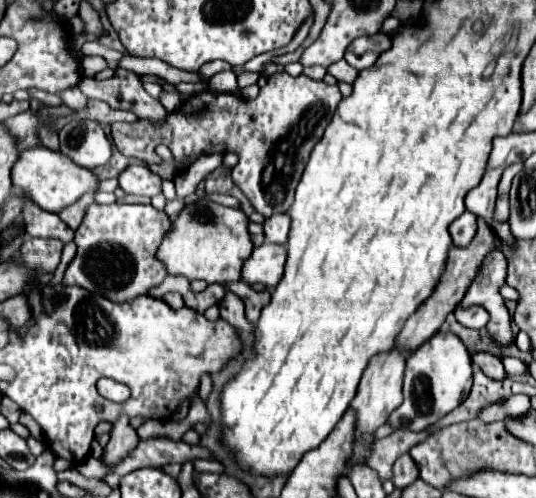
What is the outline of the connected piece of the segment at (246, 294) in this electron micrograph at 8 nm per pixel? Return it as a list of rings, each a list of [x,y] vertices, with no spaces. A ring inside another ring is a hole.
[[[236,281],[236,283],[224,283],[224,285],[214,285],[212,289],[230,289],[232,293],[236,293],[242,301],[244,301],[244,307],[246,307],[246,319],[250,323],[258,321],[258,309],[270,299],[270,293],[268,291],[254,291],[250,285],[242,283],[242,281]]]

